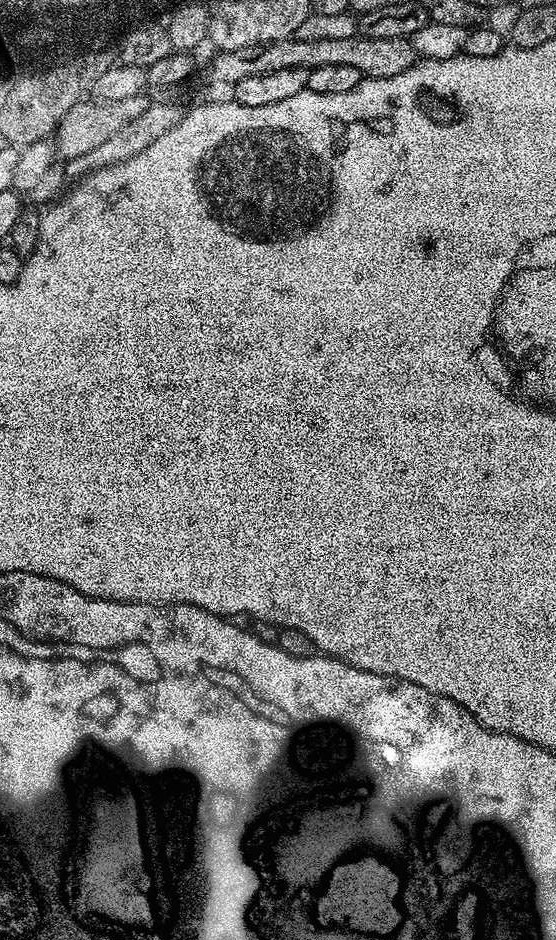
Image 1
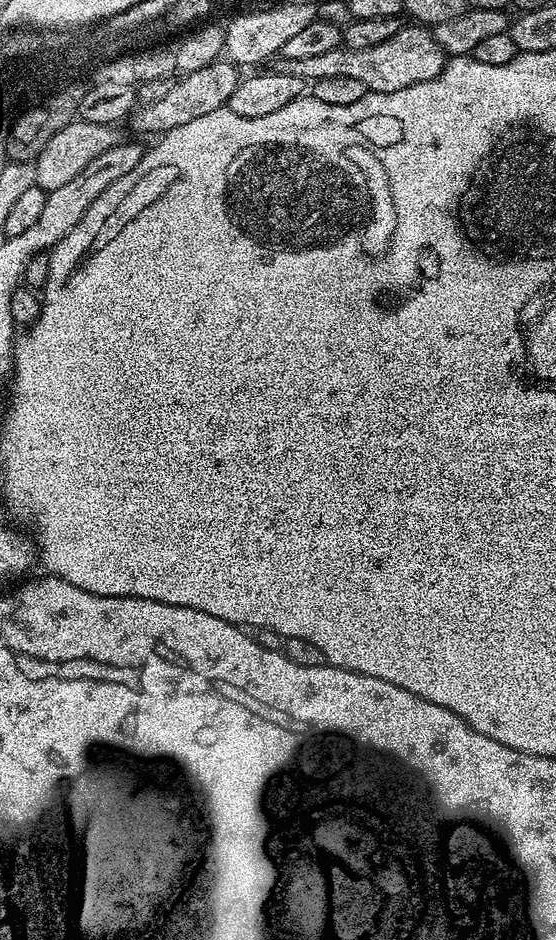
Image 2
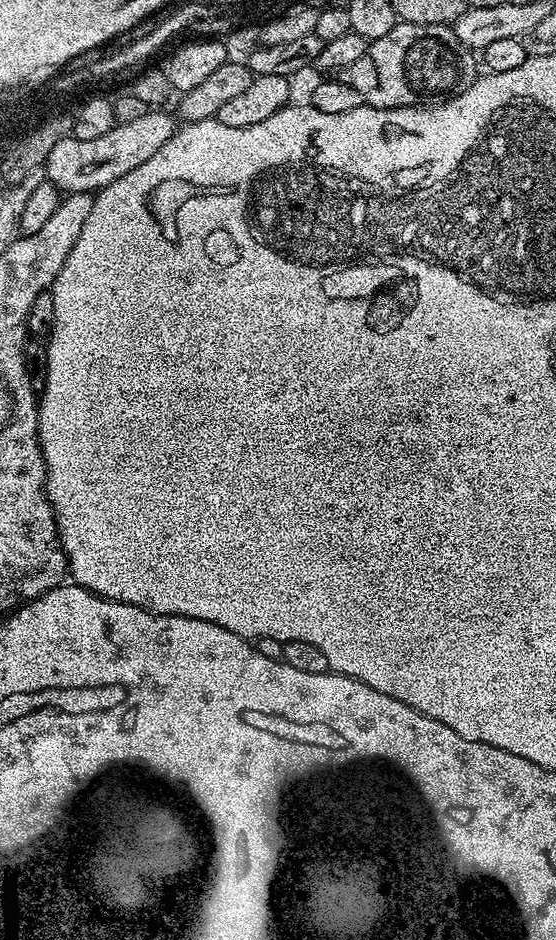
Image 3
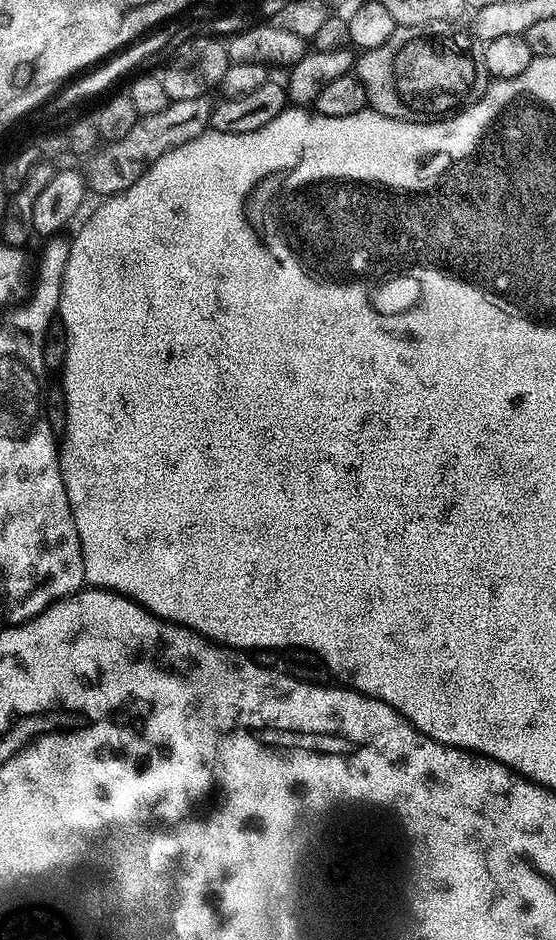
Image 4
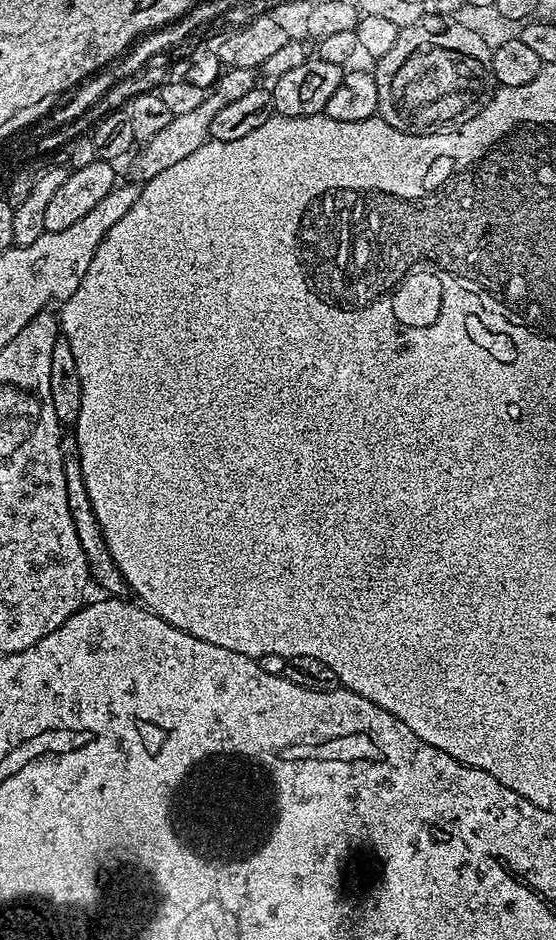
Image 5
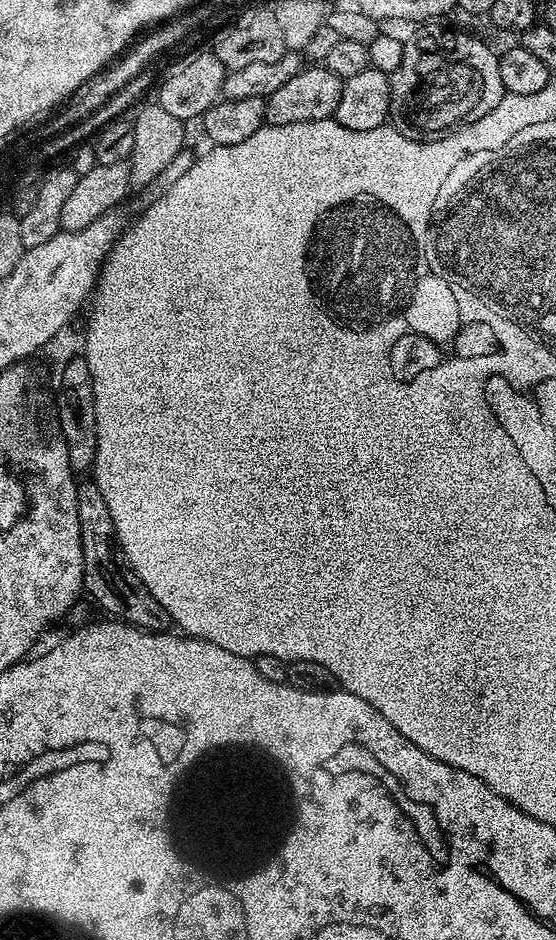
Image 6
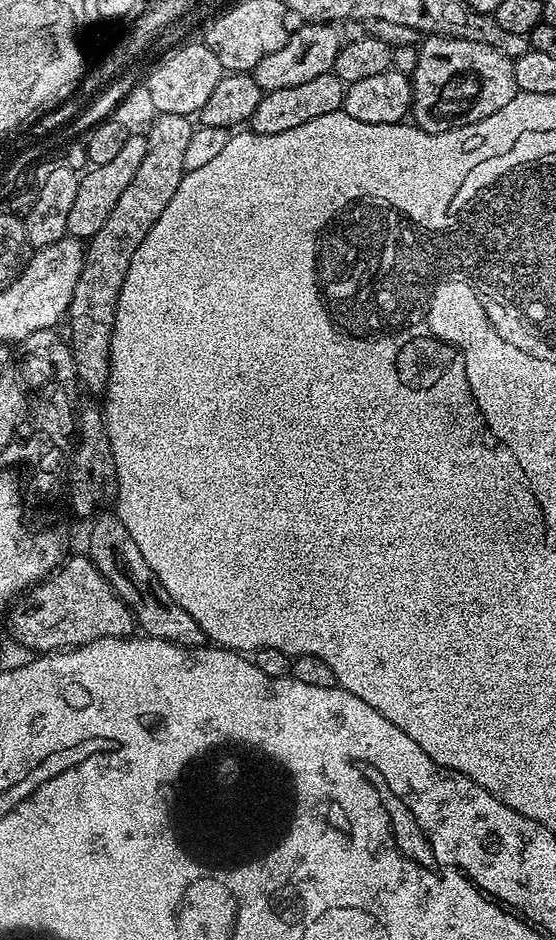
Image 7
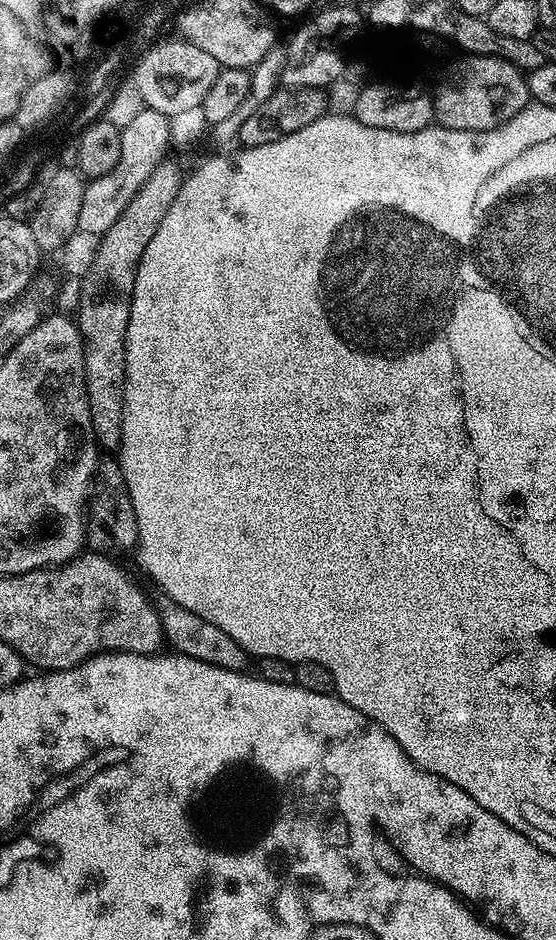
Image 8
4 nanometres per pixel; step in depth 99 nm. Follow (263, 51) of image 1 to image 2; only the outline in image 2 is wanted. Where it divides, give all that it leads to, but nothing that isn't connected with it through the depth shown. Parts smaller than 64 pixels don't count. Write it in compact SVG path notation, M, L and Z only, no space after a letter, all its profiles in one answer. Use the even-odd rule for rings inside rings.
M406 26L398 30L394 38L386 38L386 42L378 42L378 46L370 46L366 50L341 46L327 51L326 54L317 54L310 58L280 58L276 62L275 71L294 74L306 82L343 74L346 78L358 78L358 82L362 82L364 89L369 92L393 92L435 78L444 68L446 54L427 27Z

